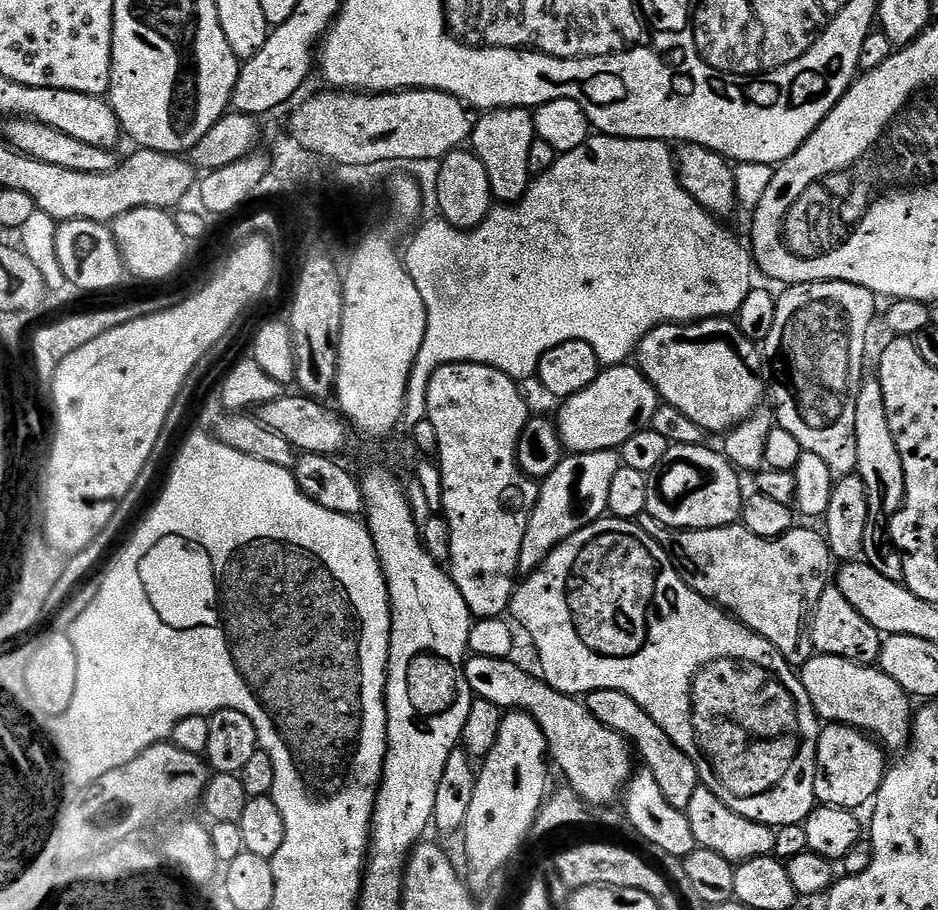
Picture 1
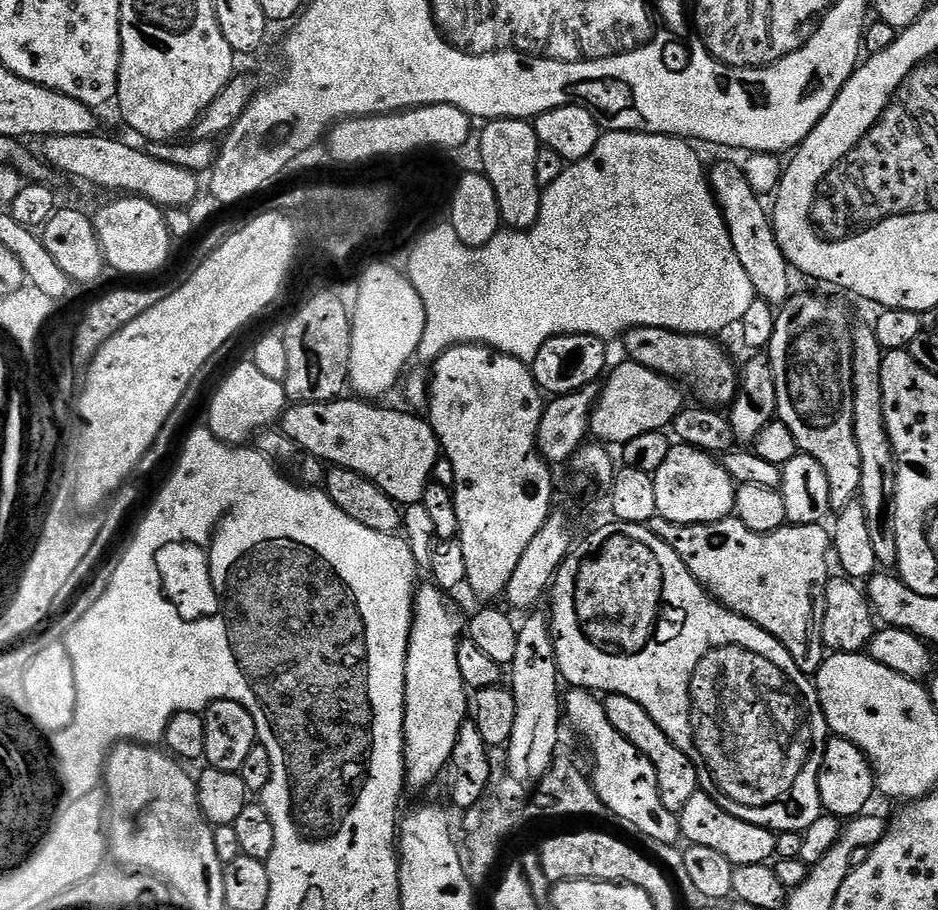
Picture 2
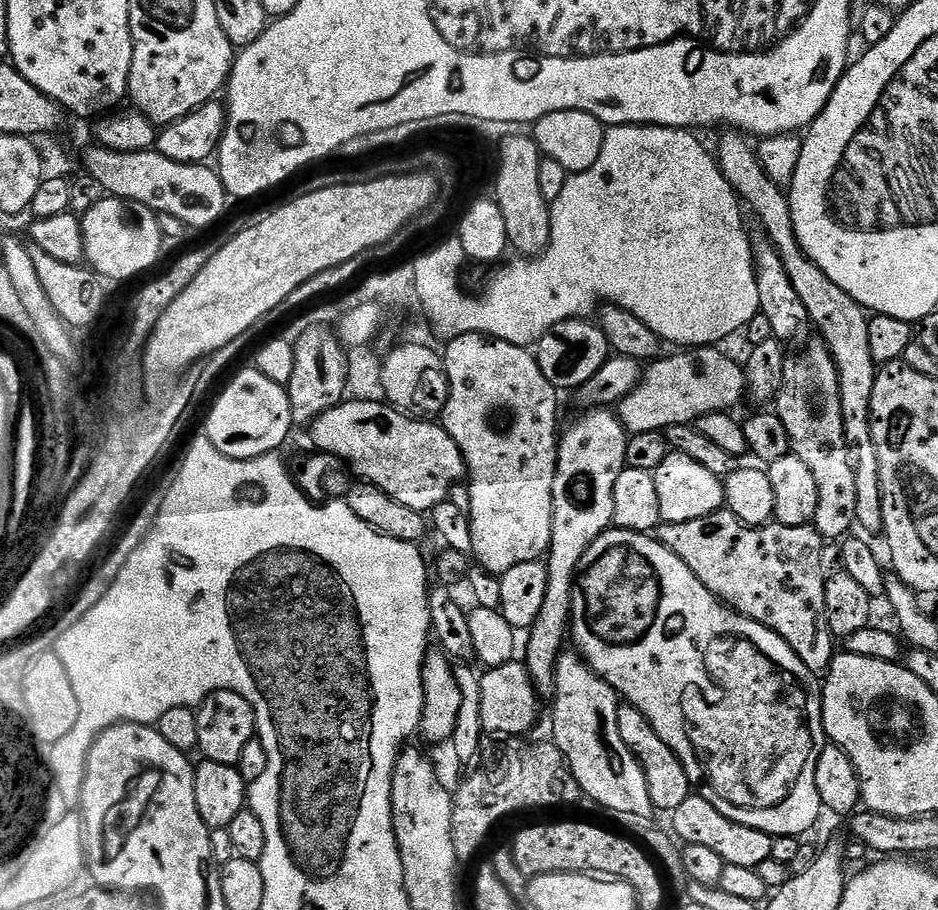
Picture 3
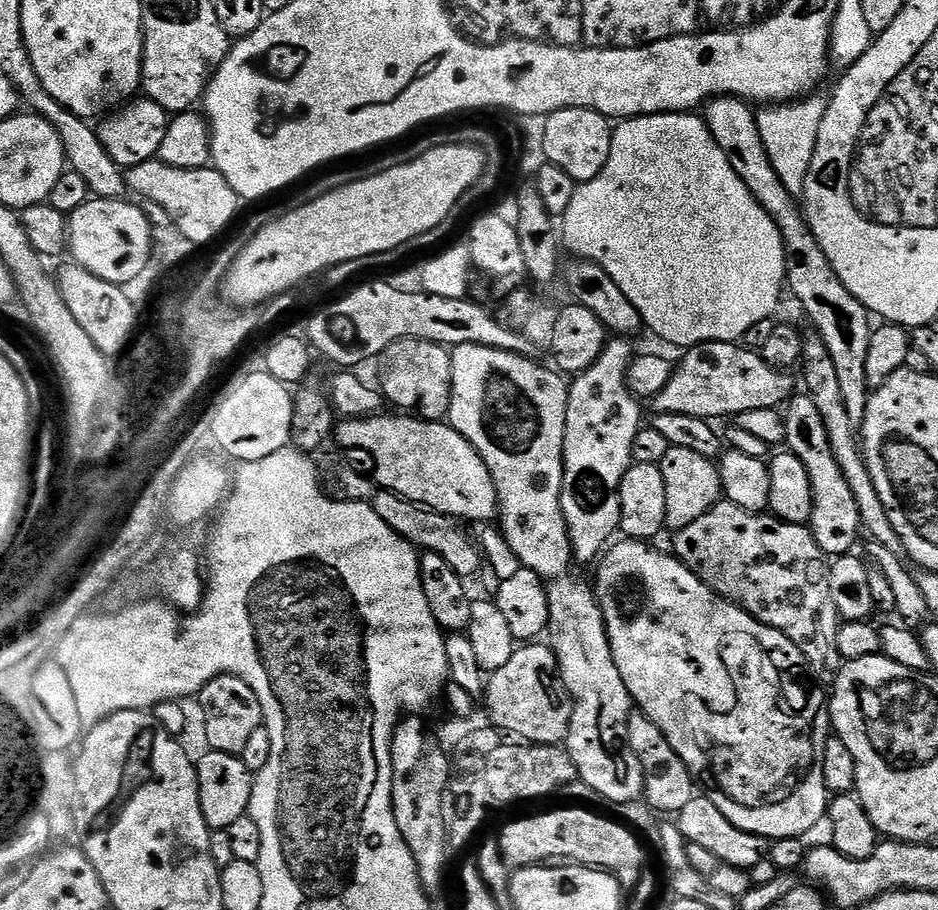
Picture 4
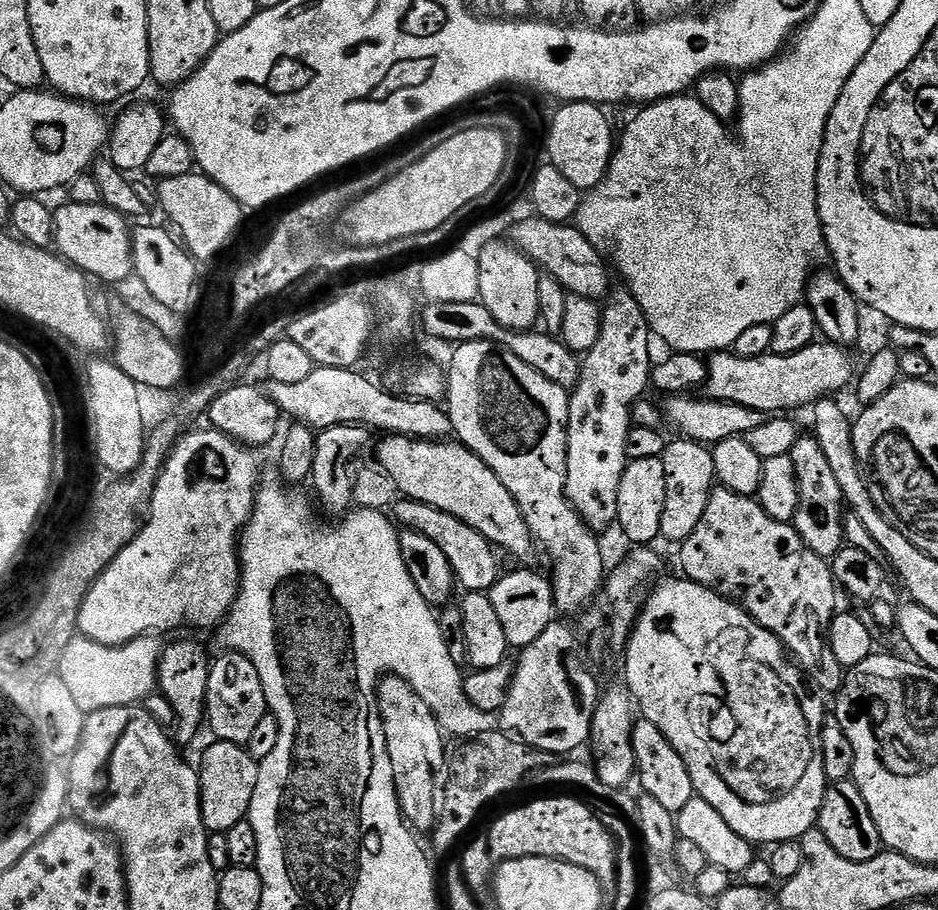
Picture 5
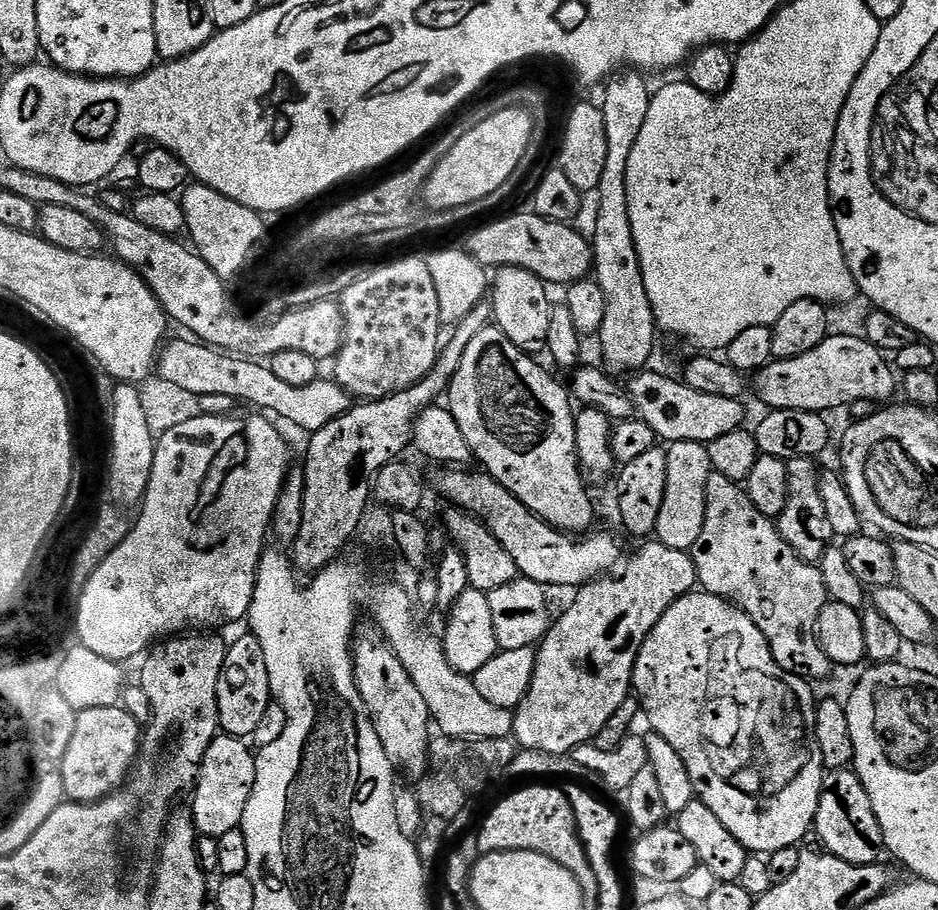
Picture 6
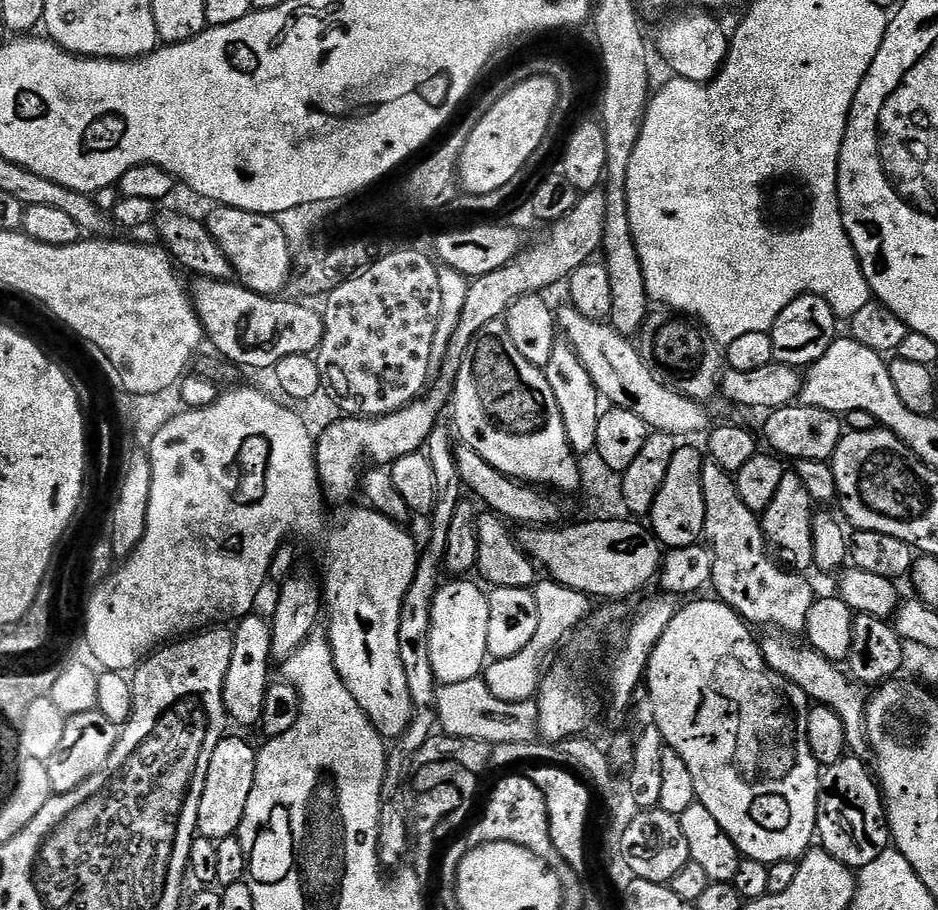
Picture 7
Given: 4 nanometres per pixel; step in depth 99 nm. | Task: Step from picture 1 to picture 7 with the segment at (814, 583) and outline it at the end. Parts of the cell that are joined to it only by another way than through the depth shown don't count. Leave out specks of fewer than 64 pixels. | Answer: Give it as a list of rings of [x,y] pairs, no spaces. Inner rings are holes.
[[[711,458],[705,459],[702,470],[702,498],[706,498],[703,539],[714,558],[711,587],[716,588],[715,595],[749,625],[769,624],[769,629],[784,634],[803,633],[814,599],[811,586],[801,573],[777,563],[764,537],[761,517],[742,502],[733,473],[722,470]]]

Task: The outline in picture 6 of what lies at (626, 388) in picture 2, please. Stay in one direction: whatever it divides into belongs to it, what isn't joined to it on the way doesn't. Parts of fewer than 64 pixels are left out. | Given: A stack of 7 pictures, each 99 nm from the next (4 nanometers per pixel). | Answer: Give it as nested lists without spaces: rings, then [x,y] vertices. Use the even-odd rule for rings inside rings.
[[[828,336],[810,354],[802,354],[798,358],[789,360],[773,359],[771,363],[755,373],[756,392],[769,409],[775,410],[802,410],[803,412],[818,412],[828,414],[831,408],[843,409],[845,406],[856,403],[860,399],[877,402],[888,402],[893,399],[892,391],[897,391],[898,380],[894,375],[894,368],[886,361],[885,353],[874,347],[870,341],[862,338],[830,337]]]

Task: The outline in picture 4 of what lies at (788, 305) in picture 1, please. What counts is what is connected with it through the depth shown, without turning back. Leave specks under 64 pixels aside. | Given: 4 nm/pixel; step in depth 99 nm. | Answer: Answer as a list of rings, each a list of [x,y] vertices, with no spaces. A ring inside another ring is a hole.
[[[807,394],[793,395],[791,399],[787,401],[786,409],[783,413],[784,425],[786,426],[786,448],[787,451],[792,452],[801,462],[802,466],[806,466],[806,474],[810,474],[810,490],[812,491],[812,519],[810,521],[810,527],[812,530],[812,537],[814,542],[818,542],[818,546],[823,550],[825,557],[835,558],[837,556],[846,556],[853,551],[852,548],[856,544],[856,539],[862,536],[862,529],[860,526],[860,515],[858,514],[858,502],[854,499],[854,494],[850,490],[850,482],[846,482],[846,474],[842,474],[842,466],[838,466],[838,458],[834,458],[834,450],[830,448],[830,438],[826,434],[826,422],[822,422],[822,414],[818,412],[818,406],[814,404],[811,396]]]

